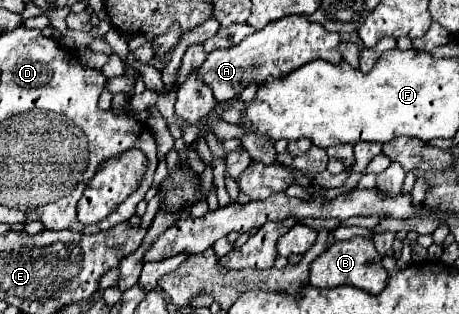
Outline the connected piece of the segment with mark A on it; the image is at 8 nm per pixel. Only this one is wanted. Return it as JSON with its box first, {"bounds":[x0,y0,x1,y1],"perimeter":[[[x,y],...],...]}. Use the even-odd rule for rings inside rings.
{"bounds":[198,16,342,100],"perimeter":[[[288,16],[278,22],[270,22],[270,26],[246,36],[238,46],[226,50],[214,50],[208,54],[206,62],[198,68],[198,80],[208,84],[214,90],[216,100],[230,100],[240,94],[250,82],[262,84],[268,76],[280,78],[298,66],[322,58],[332,64],[340,64],[342,56],[338,52],[340,36],[324,30],[324,26],[310,22],[306,16]]]}

